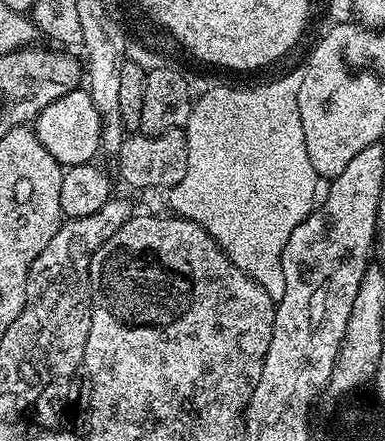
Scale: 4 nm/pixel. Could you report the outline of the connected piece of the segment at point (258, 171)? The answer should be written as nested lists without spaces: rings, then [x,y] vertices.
[[[295,70],[295,72],[288,73],[287,76],[280,77],[279,80],[270,80],[267,84],[256,85],[255,88],[210,88],[199,100],[197,97],[193,101],[190,117],[184,129],[187,138],[187,170],[184,178],[180,178],[177,186],[169,189],[168,192],[168,196],[170,196],[169,211],[173,215],[182,216],[186,220],[194,220],[200,226],[204,226],[204,230],[208,230],[208,234],[218,243],[226,257],[236,266],[240,266],[240,270],[244,270],[244,274],[248,274],[256,283],[264,286],[264,290],[268,290],[268,298],[272,298],[275,302],[284,298],[282,252],[286,249],[288,238],[292,238],[292,230],[296,230],[296,226],[300,226],[300,222],[304,222],[304,218],[308,218],[314,211],[316,207],[314,195],[317,194],[318,184],[320,184],[316,170],[312,170],[312,162],[308,162],[308,146],[304,146],[304,126],[300,126],[298,95],[301,81],[301,71]]]

